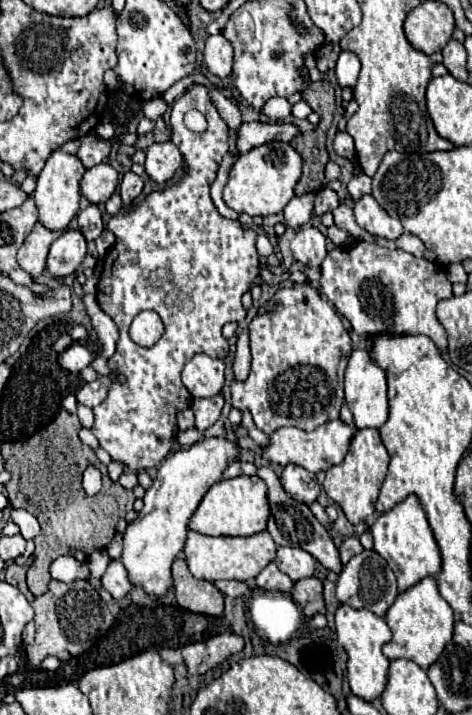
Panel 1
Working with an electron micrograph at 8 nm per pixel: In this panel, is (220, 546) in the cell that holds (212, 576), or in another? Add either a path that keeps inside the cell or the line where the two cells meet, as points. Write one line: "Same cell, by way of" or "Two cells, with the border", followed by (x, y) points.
Same cell, by way of (218, 561)

